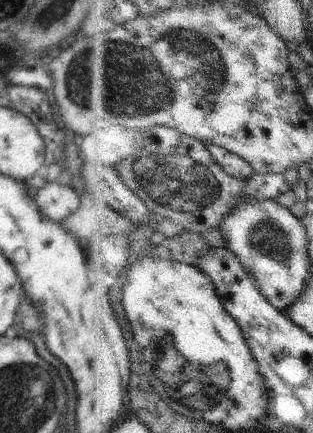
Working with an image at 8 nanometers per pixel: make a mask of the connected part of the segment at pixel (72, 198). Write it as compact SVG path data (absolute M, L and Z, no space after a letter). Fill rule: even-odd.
M68 180L64 184L50 183L38 190L34 200L40 206L40 212L56 222L75 213L81 204L82 193L78 194L72 188L78 187L72 186L72 180Z

